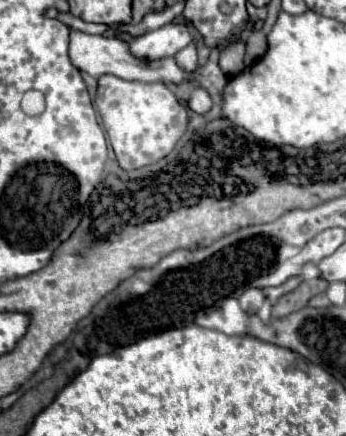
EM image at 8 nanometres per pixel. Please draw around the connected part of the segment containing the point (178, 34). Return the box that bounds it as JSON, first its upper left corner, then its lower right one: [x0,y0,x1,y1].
[130,24,192,60]

